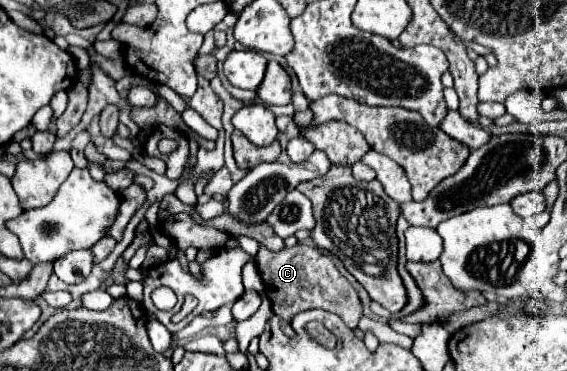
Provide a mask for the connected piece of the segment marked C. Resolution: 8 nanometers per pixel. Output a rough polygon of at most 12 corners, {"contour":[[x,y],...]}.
{"contour":[[260,246],[258,272],[284,332],[322,308],[356,328],[362,304],[328,254]]}

